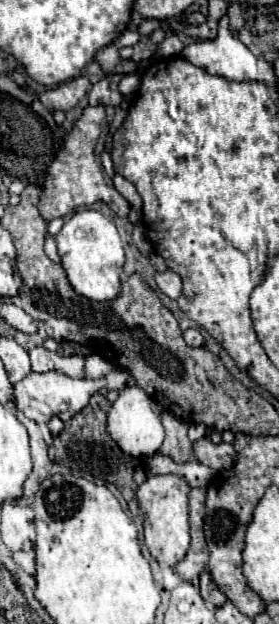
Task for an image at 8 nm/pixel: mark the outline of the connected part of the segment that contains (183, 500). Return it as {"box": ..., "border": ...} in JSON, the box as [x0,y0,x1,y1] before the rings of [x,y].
{"box":[138,475,190,565],"border":[[[156,475],[146,479],[138,489],[138,505],[144,517],[144,541],[150,549],[150,553],[166,563],[174,565],[178,563],[188,547],[190,547],[190,527],[188,527],[188,493],[190,485],[186,479],[178,475]]]}

